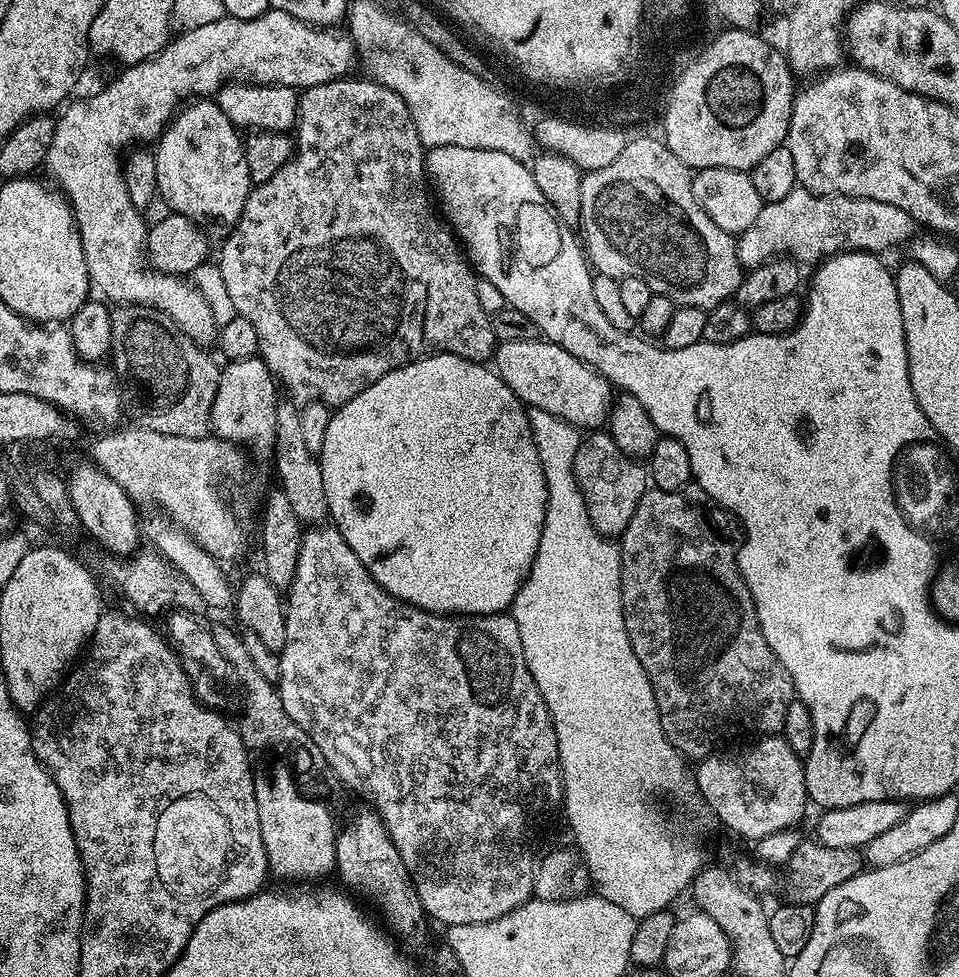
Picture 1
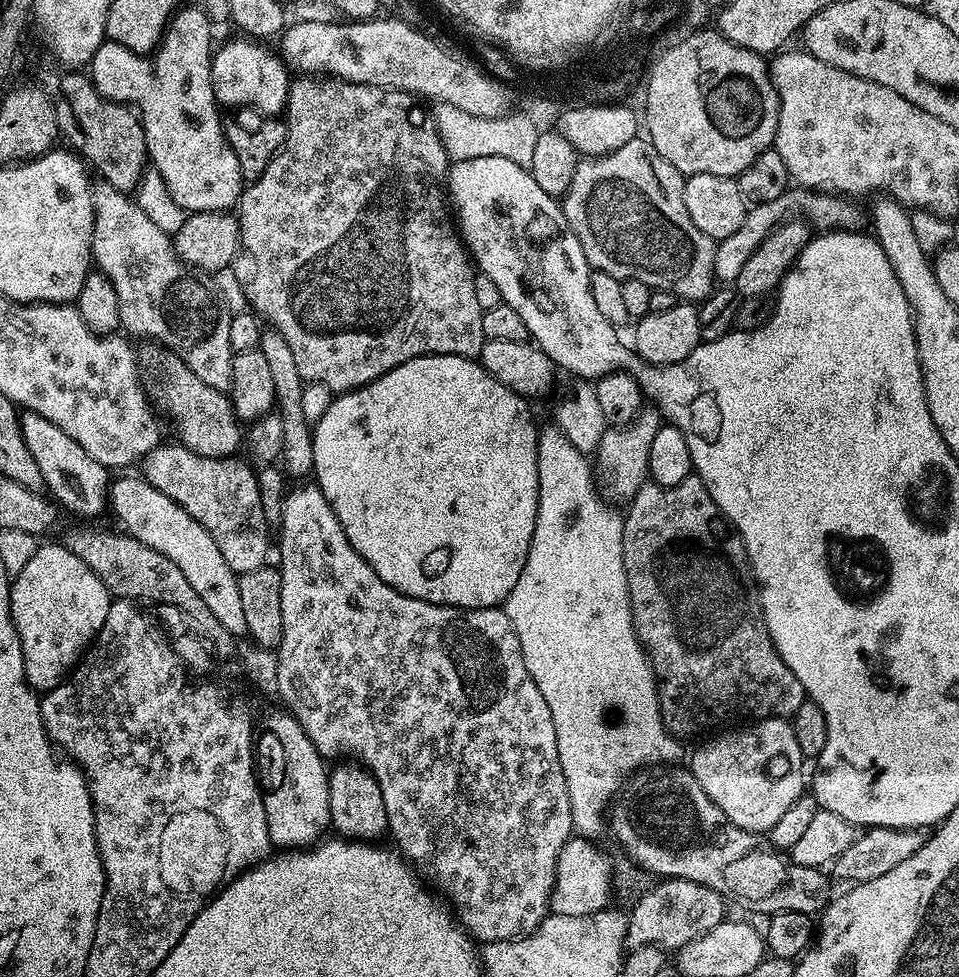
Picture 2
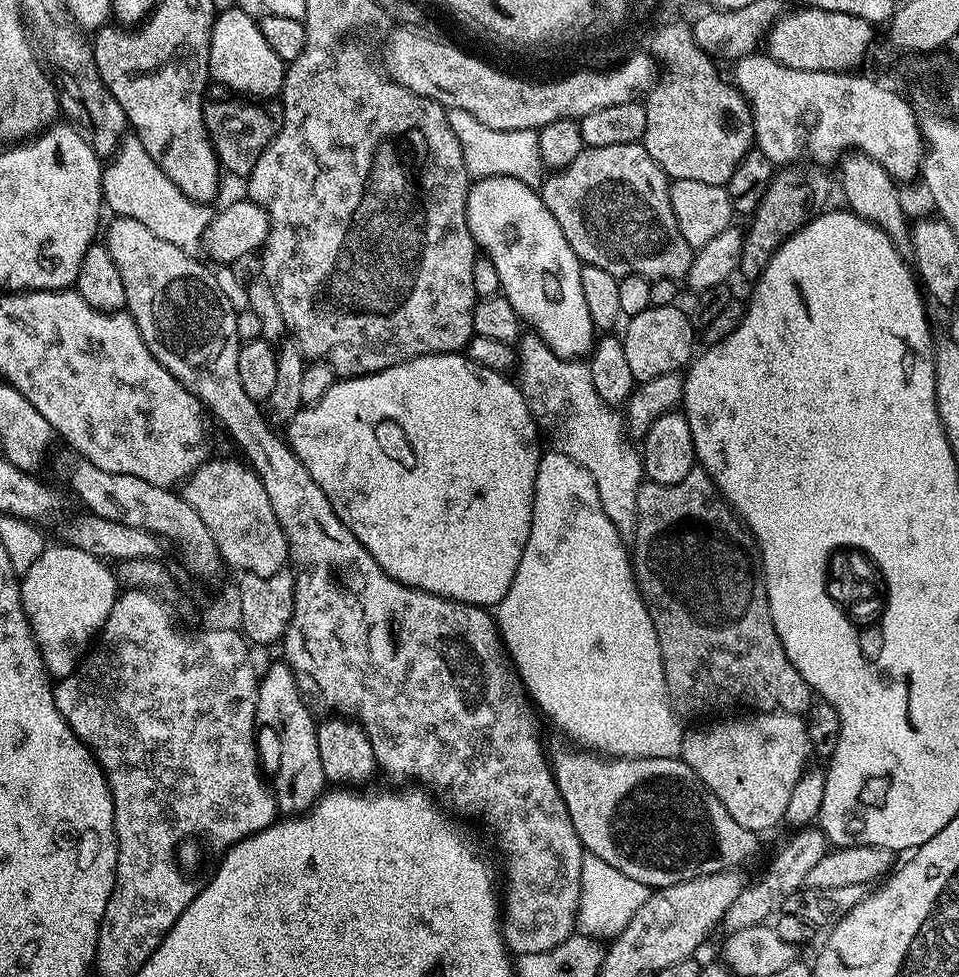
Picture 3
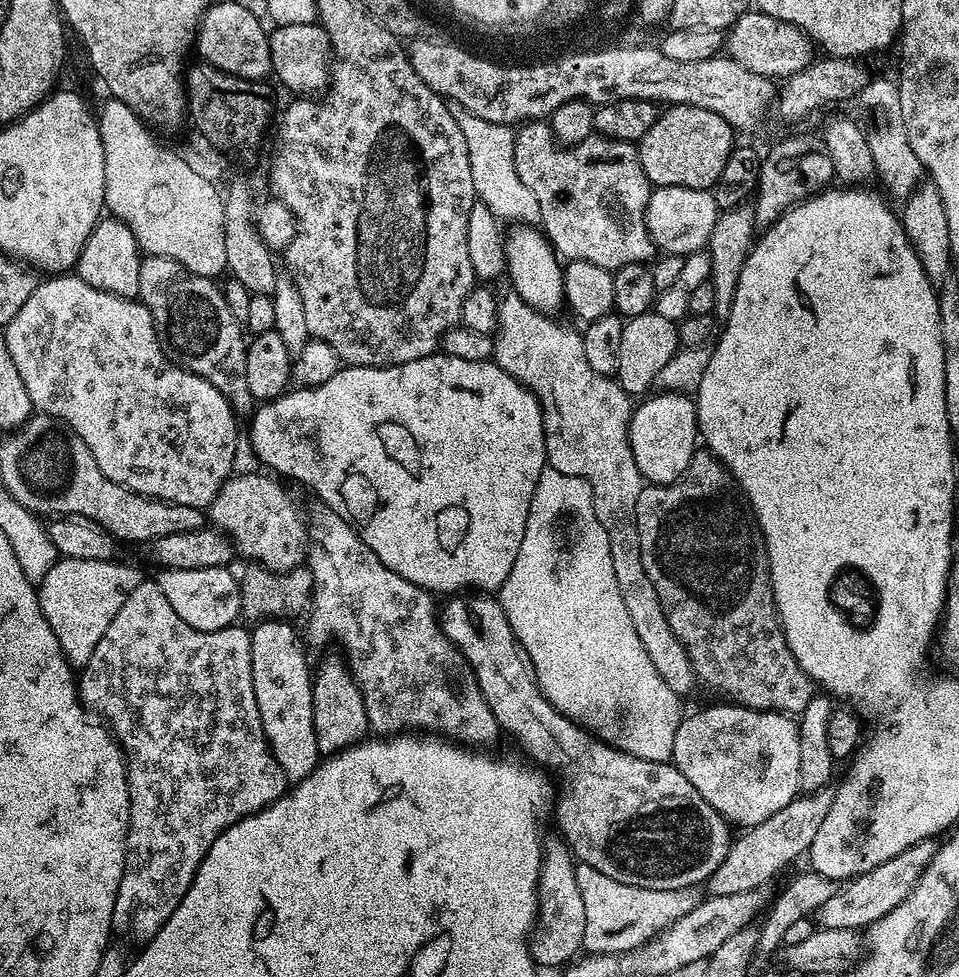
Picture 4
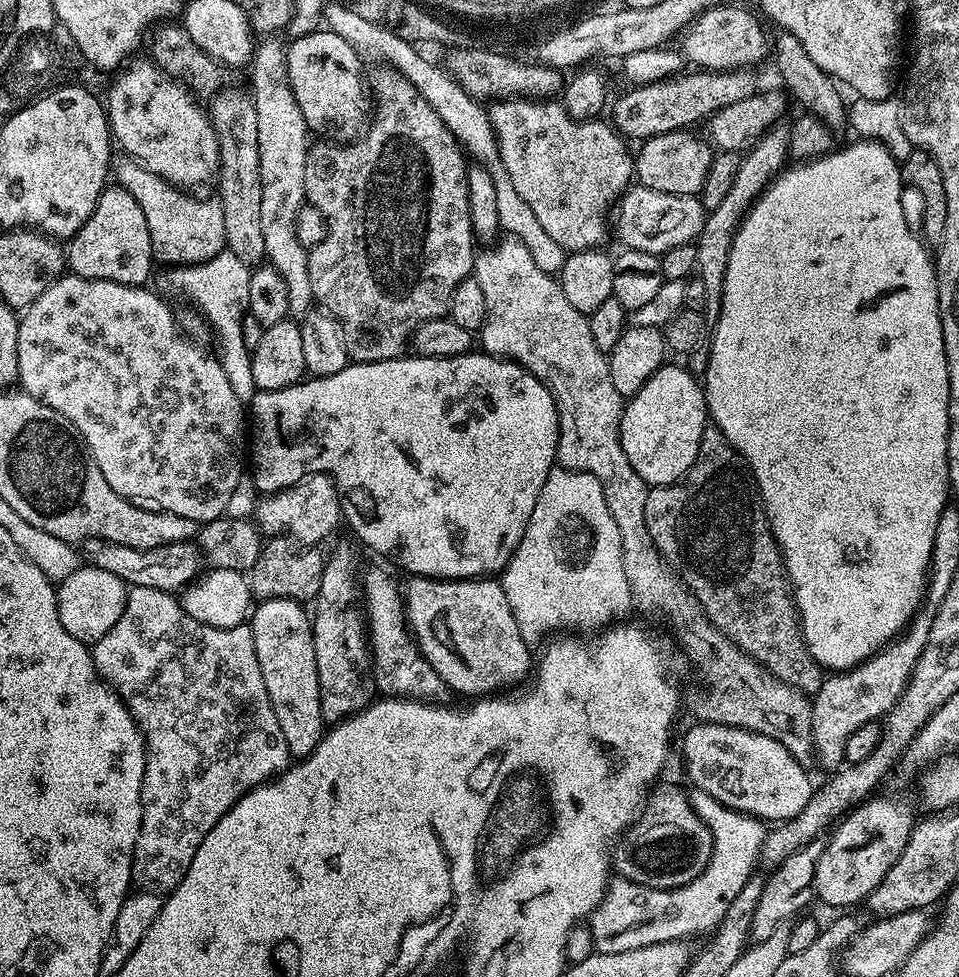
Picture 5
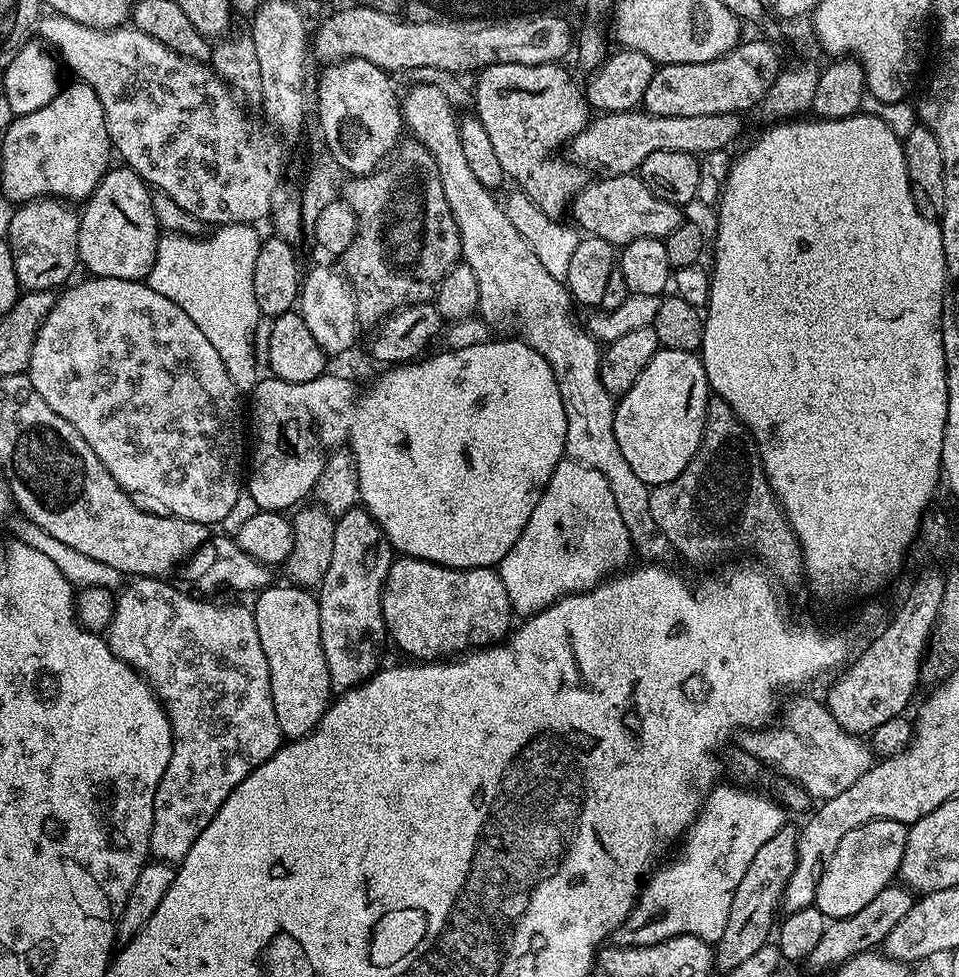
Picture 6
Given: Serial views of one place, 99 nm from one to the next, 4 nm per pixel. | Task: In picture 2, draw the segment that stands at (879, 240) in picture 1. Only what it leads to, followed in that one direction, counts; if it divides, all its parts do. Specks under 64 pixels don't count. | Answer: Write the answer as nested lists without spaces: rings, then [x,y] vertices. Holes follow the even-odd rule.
[[[796,186],[784,192],[782,198],[774,198],[774,202],[762,202],[761,204],[751,205],[744,213],[742,226],[738,226],[738,230],[734,230],[734,234],[730,234],[730,238],[721,240],[716,245],[716,253],[714,254],[714,274],[716,275],[716,280],[720,282],[735,282],[738,278],[738,273],[742,271],[742,266],[746,266],[750,254],[754,254],[757,246],[779,224],[783,224],[793,214],[799,214],[816,230],[861,231],[866,224],[866,212],[865,209],[863,212],[856,204],[859,203],[849,202],[836,194],[821,194]]]

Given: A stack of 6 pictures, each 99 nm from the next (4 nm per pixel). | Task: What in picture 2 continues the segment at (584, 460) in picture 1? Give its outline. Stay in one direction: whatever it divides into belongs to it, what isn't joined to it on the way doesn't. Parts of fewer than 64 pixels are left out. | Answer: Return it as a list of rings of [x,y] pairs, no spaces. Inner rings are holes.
[[[644,406],[631,423],[605,429],[594,453],[594,479],[600,494],[607,501],[629,501],[647,481],[651,443],[654,442],[654,436],[658,434],[661,426],[662,417],[659,409]]]

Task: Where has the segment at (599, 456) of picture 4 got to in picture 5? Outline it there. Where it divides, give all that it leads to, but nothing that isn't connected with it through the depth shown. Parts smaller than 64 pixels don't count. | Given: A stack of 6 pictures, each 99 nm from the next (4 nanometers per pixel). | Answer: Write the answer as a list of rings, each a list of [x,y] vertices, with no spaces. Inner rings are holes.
[[[505,235],[503,238],[495,241],[496,248],[488,248],[484,253],[477,255],[474,260],[474,275],[478,286],[482,286],[482,294],[486,298],[486,318],[484,325],[481,326],[478,333],[478,344],[483,351],[490,356],[498,356],[505,360],[515,360],[530,374],[534,374],[534,378],[538,378],[546,386],[546,390],[550,390],[550,394],[556,403],[558,410],[558,426],[560,433],[558,434],[558,446],[556,447],[556,464],[562,468],[569,468],[575,472],[585,472],[586,474],[594,474],[594,478],[598,478],[598,482],[602,486],[602,494],[606,494],[606,506],[610,510],[610,518],[614,518],[614,522],[618,525],[618,534],[622,534],[622,571],[626,574],[626,586],[630,586],[630,594],[632,595],[632,603],[638,609],[641,608],[644,612],[649,612],[652,616],[665,616],[668,619],[668,624],[672,627],[672,632],[676,635],[676,640],[689,652],[690,660],[696,672],[700,675],[700,680],[704,685],[701,688],[696,688],[692,693],[687,693],[686,704],[688,704],[696,715],[697,721],[705,724],[725,724],[726,726],[734,726],[735,728],[745,728],[751,732],[758,734],[766,734],[770,738],[774,738],[778,742],[782,742],[782,746],[786,746],[786,750],[790,750],[790,754],[794,754],[794,758],[798,763],[807,765],[813,759],[814,753],[812,750],[812,701],[805,696],[803,692],[799,692],[796,688],[791,688],[789,684],[783,684],[776,676],[771,676],[765,670],[763,664],[759,664],[753,656],[746,655],[735,644],[731,644],[717,628],[708,621],[706,614],[701,612],[700,604],[694,597],[680,577],[668,567],[667,562],[660,556],[659,550],[654,546],[654,542],[650,538],[650,534],[646,530],[646,498],[648,497],[649,485],[645,484],[642,477],[638,474],[638,470],[634,470],[634,466],[630,466],[630,458],[626,458],[626,450],[622,450],[622,442],[620,441],[620,416],[624,412],[626,403],[625,397],[618,394],[618,390],[614,390],[614,382],[610,379],[610,366],[608,365],[607,355],[595,345],[594,337],[590,334],[590,326],[588,325],[589,317],[585,313],[574,310],[574,305],[566,299],[566,294],[562,294],[562,286],[559,279],[553,273],[543,272],[538,270],[538,265],[534,263],[534,258],[530,255],[530,250],[526,250],[526,246],[522,246],[522,242],[517,240],[515,236]]]

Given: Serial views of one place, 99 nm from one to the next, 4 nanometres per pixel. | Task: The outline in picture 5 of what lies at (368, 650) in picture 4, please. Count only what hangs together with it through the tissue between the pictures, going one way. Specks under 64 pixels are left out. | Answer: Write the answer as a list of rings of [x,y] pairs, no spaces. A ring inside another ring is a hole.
[[[372,568],[362,576],[362,607],[366,613],[366,627],[368,630],[368,647],[372,653],[372,678],[376,682],[377,693],[388,698],[407,698],[425,702],[440,702],[445,698],[446,685],[444,679],[420,655],[420,647],[412,636],[412,629],[408,627],[408,615],[404,613],[404,597],[401,585],[395,584],[380,568]]]

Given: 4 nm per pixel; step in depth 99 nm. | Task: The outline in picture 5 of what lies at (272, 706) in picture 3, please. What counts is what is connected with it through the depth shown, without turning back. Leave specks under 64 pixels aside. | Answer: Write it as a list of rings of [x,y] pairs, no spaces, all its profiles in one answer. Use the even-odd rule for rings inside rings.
[[[270,598],[260,600],[250,613],[254,654],[258,654],[262,682],[266,682],[274,718],[278,718],[278,726],[282,726],[282,738],[286,738],[288,754],[292,758],[309,756],[326,731],[318,690],[318,662],[314,662],[312,618],[309,609],[304,608],[307,607],[299,600]]]

